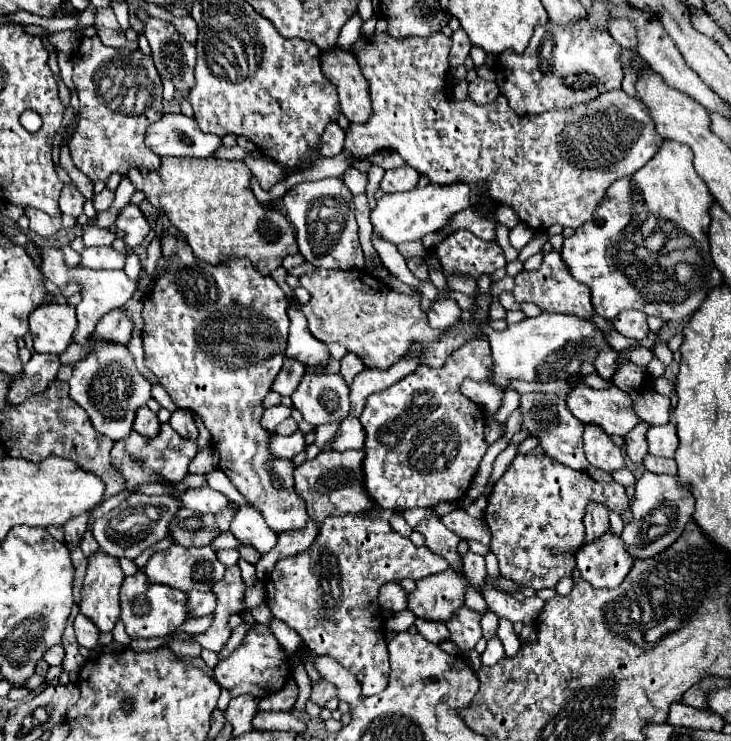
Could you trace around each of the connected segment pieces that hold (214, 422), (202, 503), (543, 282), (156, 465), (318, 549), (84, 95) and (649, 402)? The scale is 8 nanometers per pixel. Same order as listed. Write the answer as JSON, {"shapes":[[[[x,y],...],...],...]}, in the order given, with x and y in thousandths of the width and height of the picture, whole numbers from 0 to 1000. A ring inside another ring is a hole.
{"shapes":[[[[223,318],[223,343],[226,343],[226,348],[231,348],[231,362],[209,381],[207,394],[196,405],[196,421],[193,421],[196,432],[198,432],[193,453],[196,453],[196,472],[198,472],[201,497],[212,505],[215,516],[228,526],[228,532],[234,534],[234,540],[245,551],[267,553],[278,564],[278,572],[289,583],[291,602],[302,613],[300,632],[313,642],[319,656],[341,675],[341,680],[360,694],[360,699],[368,707],[368,713],[376,715],[376,718],[415,715],[420,710],[423,696],[420,696],[420,688],[417,688],[417,677],[401,664],[401,626],[398,626],[398,621],[373,621],[373,626],[363,626],[363,605],[365,605],[365,596],[368,596],[371,586],[363,583],[363,578],[357,578],[357,572],[354,572],[354,564],[357,564],[357,556],[360,556],[357,540],[371,526],[371,518],[373,518],[376,507],[382,505],[382,499],[387,494],[387,472],[393,467],[395,426],[393,426],[393,399],[390,399],[390,394],[379,386],[379,381],[371,372],[352,370],[349,362],[343,362],[341,351],[321,348],[321,351],[311,351],[311,354],[300,354],[300,356],[283,356],[283,354],[275,354],[272,348],[267,348],[267,343],[261,340],[261,335],[259,335],[259,329],[253,324],[239,321],[239,318]]],[[[278,656],[278,659],[261,659],[261,661],[253,661],[250,667],[237,667],[242,669],[242,675],[248,675],[248,683],[250,686],[259,686],[264,691],[302,691],[305,686],[313,683],[313,672],[286,656]]],[[[765,340],[746,343],[746,348],[743,348],[743,354],[740,354],[740,359],[735,364],[710,367],[705,372],[702,399],[705,399],[705,405],[710,410],[713,408],[729,408],[746,421],[784,424],[784,426],[792,426],[792,429],[808,429],[814,424],[811,410],[808,410],[808,391],[781,372],[781,367],[778,367],[778,362],[770,354]]],[[[220,572],[218,586],[207,594],[193,588],[190,583],[179,583],[176,591],[160,594],[152,605],[152,629],[166,637],[171,645],[171,661],[185,661],[187,656],[198,650],[218,650],[218,653],[239,653],[245,650],[261,626],[261,621],[269,613],[269,596],[253,594],[242,588],[242,583],[231,572]]],[[[473,694],[469,696],[451,696],[445,699],[431,731],[423,742],[382,756],[373,772],[363,783],[365,796],[365,815],[371,826],[387,837],[395,848],[401,848],[420,877],[434,885],[458,888],[472,904],[477,904],[494,920],[494,937],[510,939],[529,928],[532,918],[532,883],[529,866],[524,858],[524,831],[510,829],[518,826],[516,802],[518,794],[529,785],[546,785],[551,780],[576,783],[581,777],[606,772],[614,767],[614,758],[581,737],[568,737],[560,726],[546,723],[532,704],[521,702],[502,702],[497,694]]],[[[133,49],[127,51],[116,51],[111,54],[105,70],[97,78],[100,84],[100,113],[105,119],[105,130],[108,130],[108,170],[100,178],[100,186],[94,192],[97,200],[97,213],[103,219],[103,224],[119,235],[127,246],[141,243],[146,246],[146,240],[152,235],[166,235],[174,238],[176,227],[182,224],[193,224],[204,232],[212,232],[220,227],[220,211],[215,211],[212,205],[207,205],[198,197],[198,175],[215,165],[223,154],[223,113],[220,105],[209,89],[209,78],[196,73],[193,67],[174,67],[174,65],[146,65],[144,59],[138,59],[138,54],[133,54]]],[[[869,526],[863,532],[871,559],[880,561],[885,572],[910,572],[915,570],[915,537],[899,532],[896,526]]]]}

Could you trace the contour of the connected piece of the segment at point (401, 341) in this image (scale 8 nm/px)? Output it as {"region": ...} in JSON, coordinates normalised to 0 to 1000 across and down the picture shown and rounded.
{"region":[[[434,362],[423,370],[415,370],[409,383],[425,397],[420,410],[409,410],[409,418],[420,429],[425,453],[442,464],[469,464],[477,475],[488,478],[502,497],[521,499],[529,499],[554,478],[560,478],[565,462],[573,462],[579,470],[573,483],[576,494],[603,497],[620,472],[653,456],[655,440],[666,432],[669,413],[674,408],[672,397],[650,391],[650,421],[644,421],[647,435],[625,435],[606,445],[590,445],[584,437],[584,424],[576,418],[576,397],[540,394],[502,364],[461,367]]]}

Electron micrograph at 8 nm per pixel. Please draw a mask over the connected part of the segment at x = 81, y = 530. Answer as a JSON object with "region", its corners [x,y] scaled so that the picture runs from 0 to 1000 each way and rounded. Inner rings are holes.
{"region":[[[116,691],[116,694],[108,694],[108,696],[89,704],[86,713],[89,713],[89,731],[92,734],[108,737],[111,726],[114,726],[119,710],[122,710],[122,699],[124,699],[124,691]]]}

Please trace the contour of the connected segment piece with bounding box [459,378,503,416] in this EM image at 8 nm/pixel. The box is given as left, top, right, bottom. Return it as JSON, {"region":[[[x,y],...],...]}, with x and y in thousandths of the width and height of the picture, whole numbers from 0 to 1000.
{"region":[[[639,510],[631,516],[628,524],[631,524],[631,532],[639,534],[642,540],[647,540],[653,548],[658,548],[666,561],[677,559],[680,551],[685,548],[688,529],[680,529],[680,524],[674,524],[674,518],[669,518],[669,516],[650,516],[650,513]]]}

